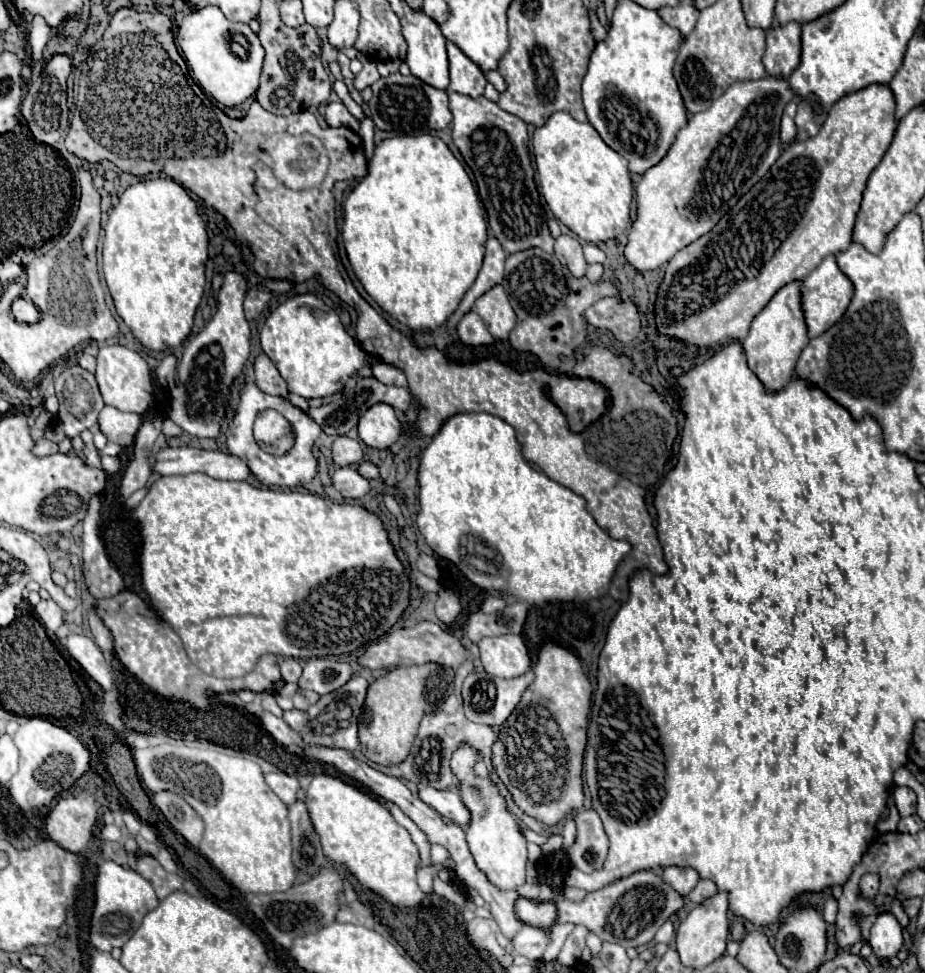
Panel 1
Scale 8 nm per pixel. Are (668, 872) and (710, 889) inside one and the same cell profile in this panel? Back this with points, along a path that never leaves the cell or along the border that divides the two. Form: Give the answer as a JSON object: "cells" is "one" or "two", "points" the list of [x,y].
{"cells":"two","points":[[686,897],[697,886],[697,883],[700,881],[700,879]]}

